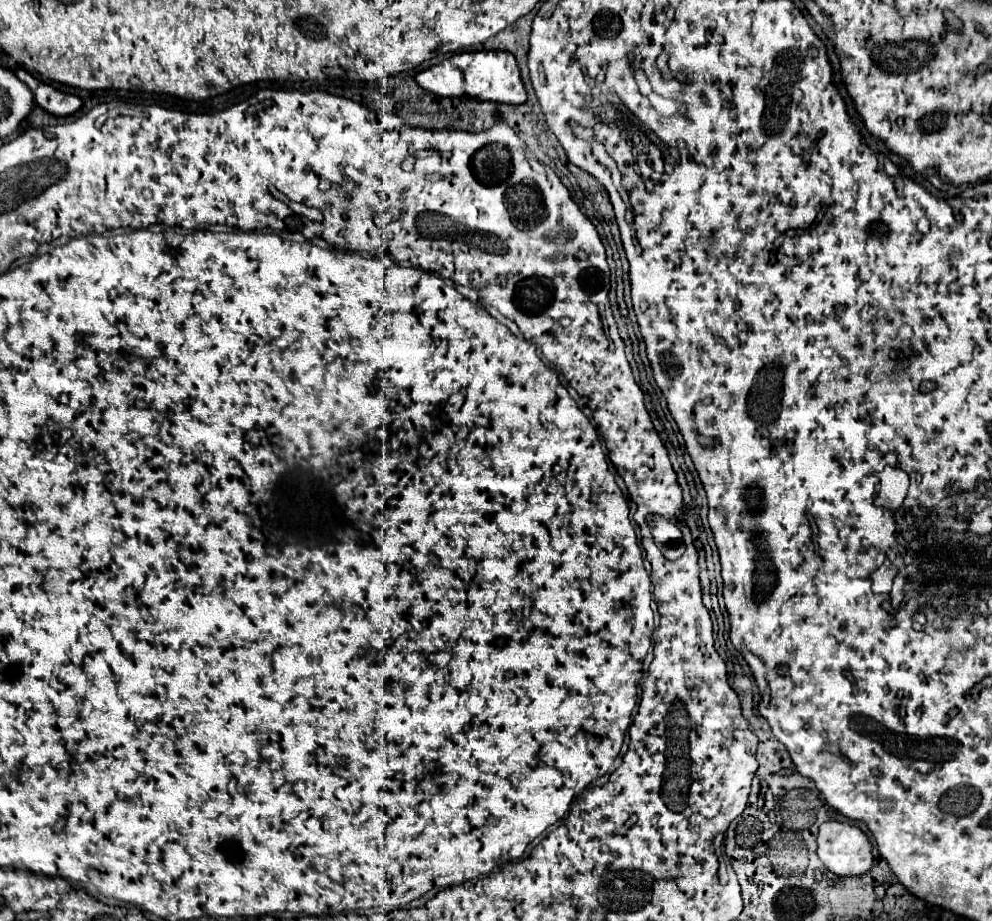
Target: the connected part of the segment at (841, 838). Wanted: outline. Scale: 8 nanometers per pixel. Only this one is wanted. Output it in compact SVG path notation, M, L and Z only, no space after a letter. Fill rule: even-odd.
M828 821L820 825L818 857L838 877L858 877L874 863L872 843L856 825Z

